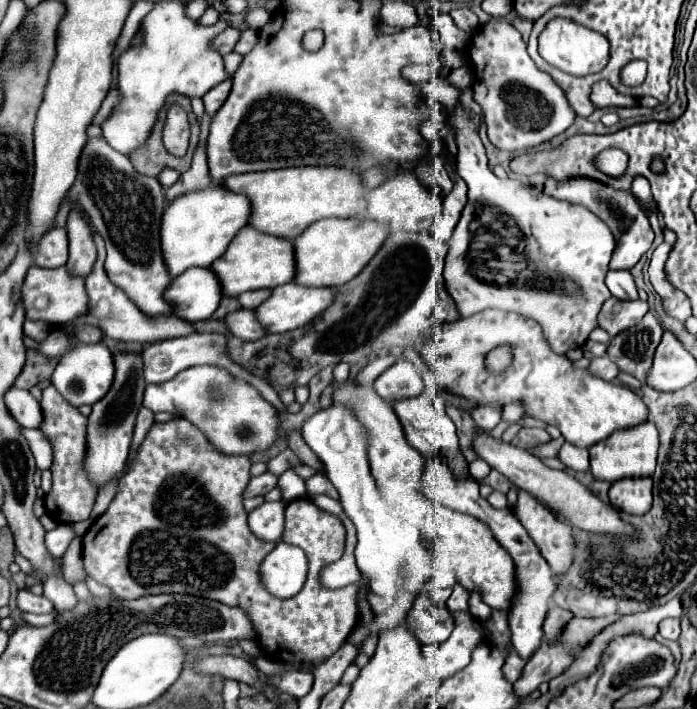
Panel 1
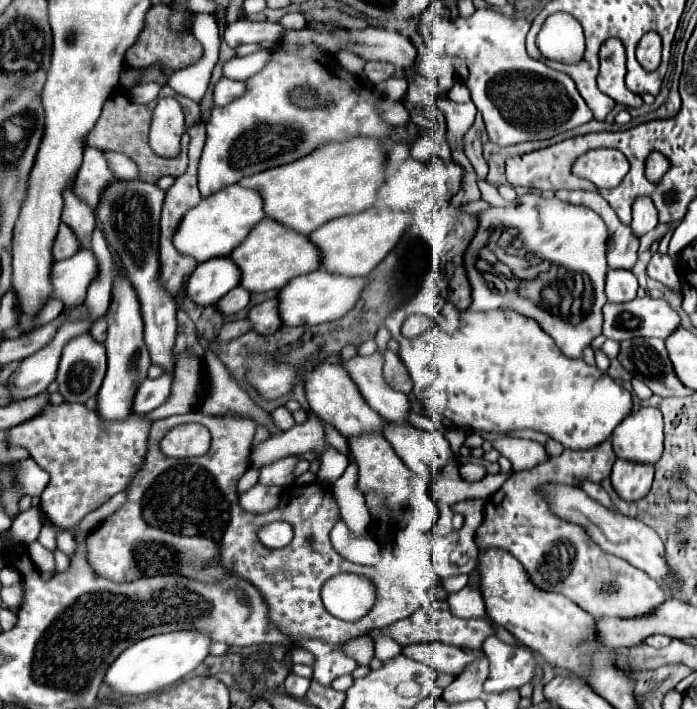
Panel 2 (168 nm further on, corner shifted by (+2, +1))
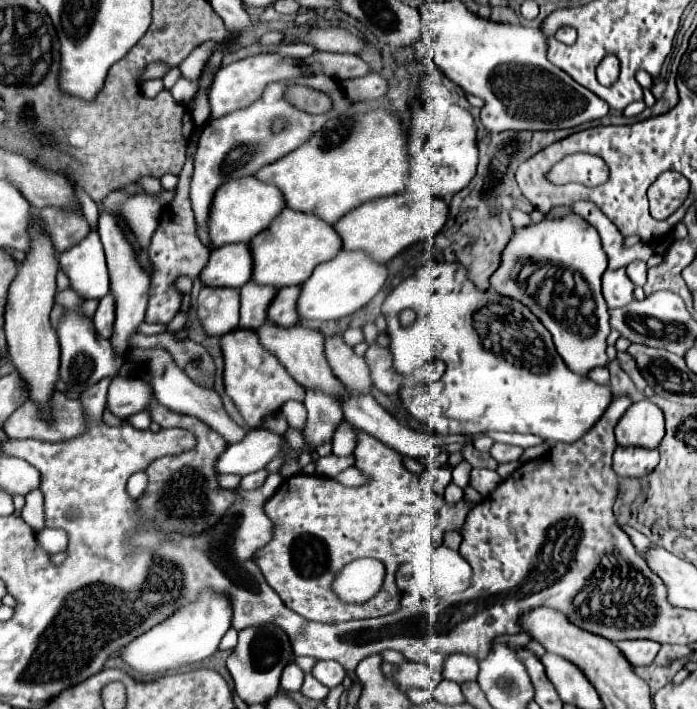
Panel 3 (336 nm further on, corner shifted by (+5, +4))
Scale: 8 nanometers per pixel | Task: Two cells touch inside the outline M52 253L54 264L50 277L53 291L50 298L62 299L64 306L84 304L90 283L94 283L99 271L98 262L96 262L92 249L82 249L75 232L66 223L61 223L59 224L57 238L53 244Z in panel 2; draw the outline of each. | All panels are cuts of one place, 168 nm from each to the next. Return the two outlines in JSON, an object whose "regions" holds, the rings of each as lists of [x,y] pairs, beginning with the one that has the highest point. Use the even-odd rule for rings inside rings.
{"regions":[[[[66,223],[59,224],[58,235],[52,249],[54,261],[67,259],[81,249],[79,238],[75,232]]],[[[91,248],[81,249],[75,255],[54,261],[51,270],[53,291],[50,298],[63,300],[64,306],[84,304],[90,283],[98,276],[98,262]]]]}

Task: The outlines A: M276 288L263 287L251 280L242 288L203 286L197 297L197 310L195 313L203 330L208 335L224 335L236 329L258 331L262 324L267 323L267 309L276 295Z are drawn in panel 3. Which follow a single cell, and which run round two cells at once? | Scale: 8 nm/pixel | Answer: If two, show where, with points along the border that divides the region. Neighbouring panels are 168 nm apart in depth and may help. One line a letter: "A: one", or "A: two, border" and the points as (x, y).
A: two, border (239, 289), (238, 309), (238, 328)

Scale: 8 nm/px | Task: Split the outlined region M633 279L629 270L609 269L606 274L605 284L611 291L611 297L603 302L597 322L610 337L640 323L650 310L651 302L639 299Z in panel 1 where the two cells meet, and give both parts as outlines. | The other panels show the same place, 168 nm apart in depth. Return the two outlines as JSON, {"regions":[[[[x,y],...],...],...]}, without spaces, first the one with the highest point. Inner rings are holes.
{"regions":[[[[609,269],[605,277],[605,284],[613,297],[619,300],[632,301],[639,299],[638,289],[633,279],[629,270]]],[[[607,298],[600,308],[597,318],[598,326],[607,331],[608,336],[613,337],[619,332],[640,323],[647,311],[650,310],[651,302],[637,299],[632,301]]]]}

